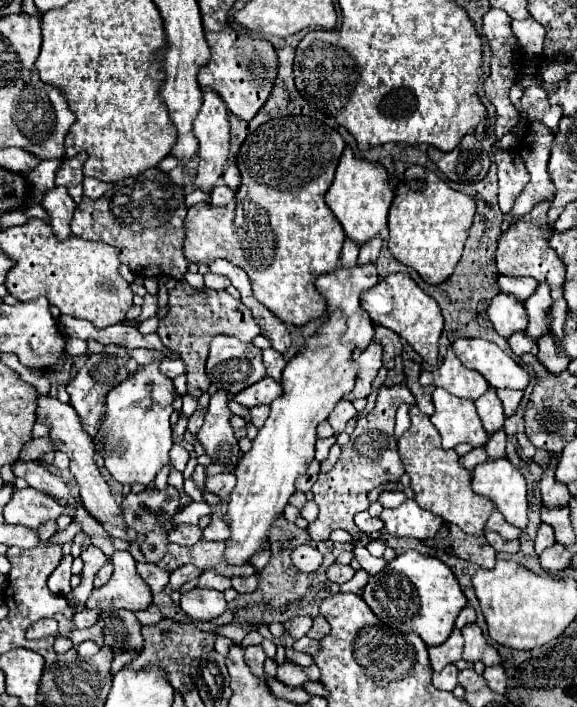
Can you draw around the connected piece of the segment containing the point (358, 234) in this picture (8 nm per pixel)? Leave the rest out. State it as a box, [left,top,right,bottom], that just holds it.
[325,148,393,246]

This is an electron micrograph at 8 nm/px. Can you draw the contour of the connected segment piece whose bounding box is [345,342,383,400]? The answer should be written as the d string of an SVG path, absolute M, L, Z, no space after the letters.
M371 342L363 352L355 352L355 362L359 366L357 378L355 378L355 388L351 394L347 394L347 400L355 398L367 398L371 392L371 382L375 380L379 368L381 368L381 344Z

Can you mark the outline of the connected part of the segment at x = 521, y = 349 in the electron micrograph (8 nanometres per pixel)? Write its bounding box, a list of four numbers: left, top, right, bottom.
[509,332,537,356]

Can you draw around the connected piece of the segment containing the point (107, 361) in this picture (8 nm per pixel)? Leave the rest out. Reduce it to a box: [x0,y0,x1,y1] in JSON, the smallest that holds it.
[67,344,131,436]

